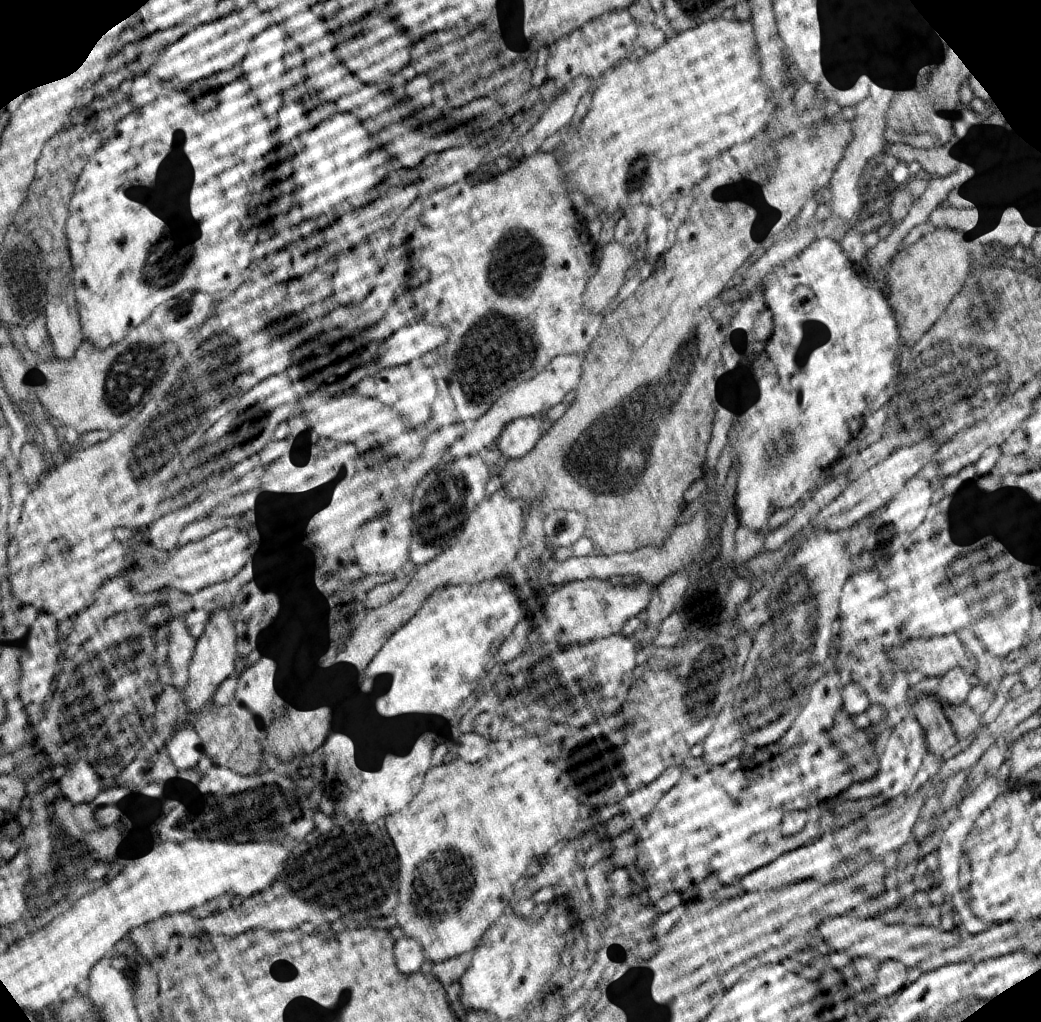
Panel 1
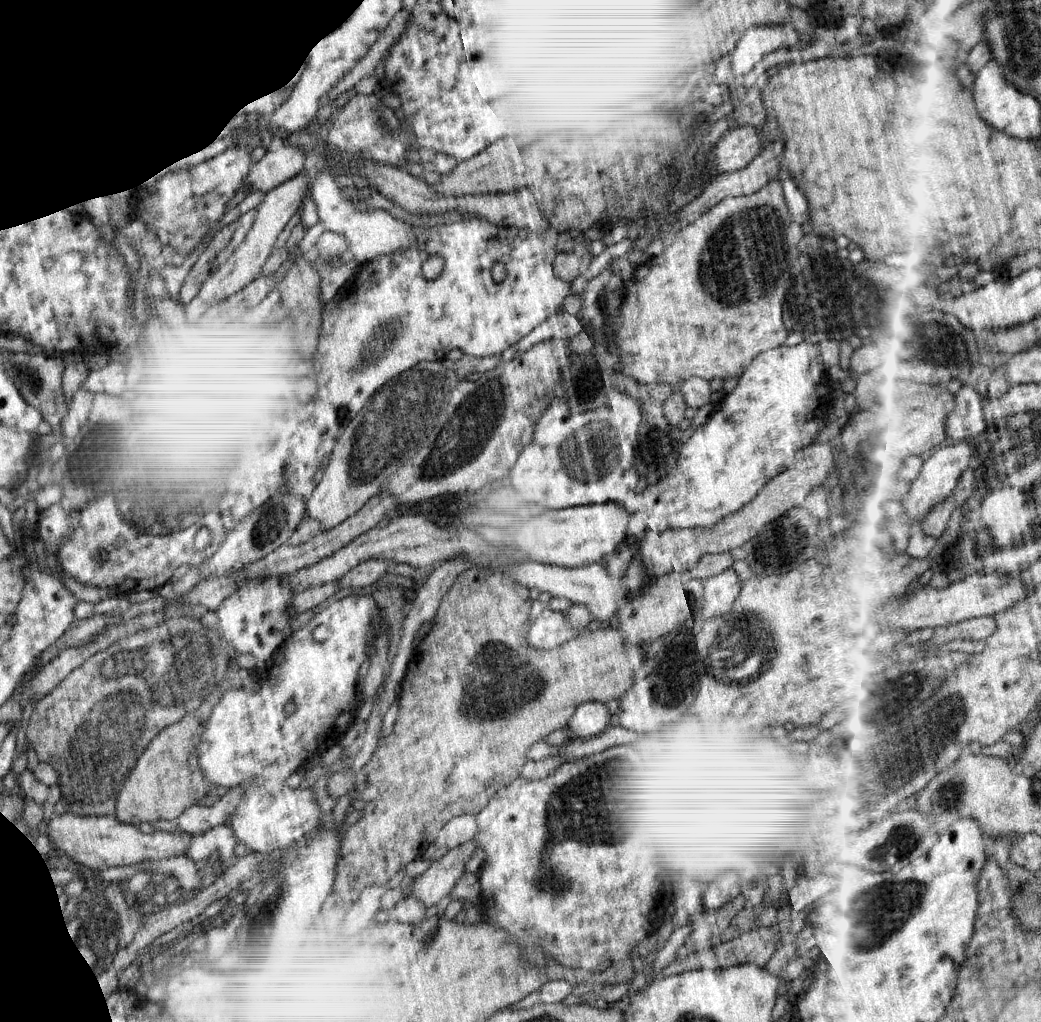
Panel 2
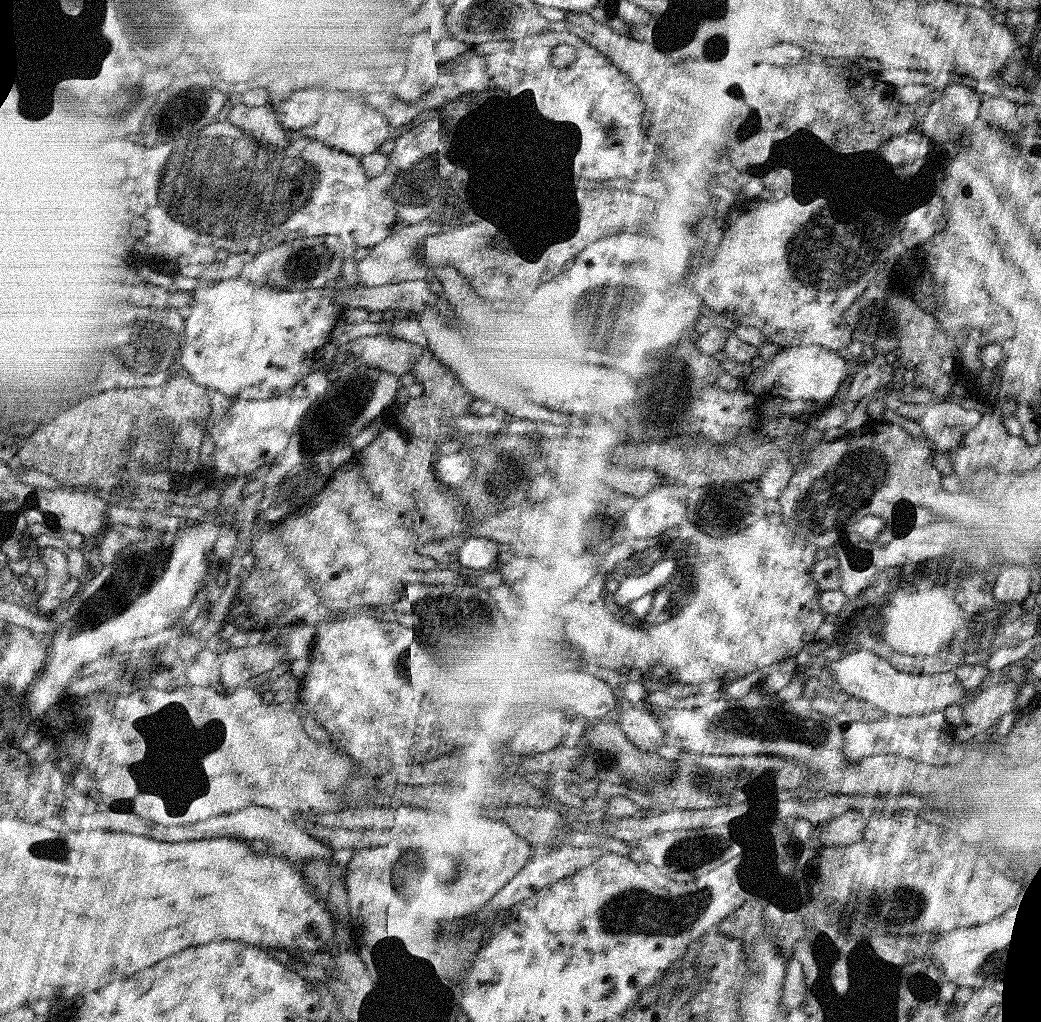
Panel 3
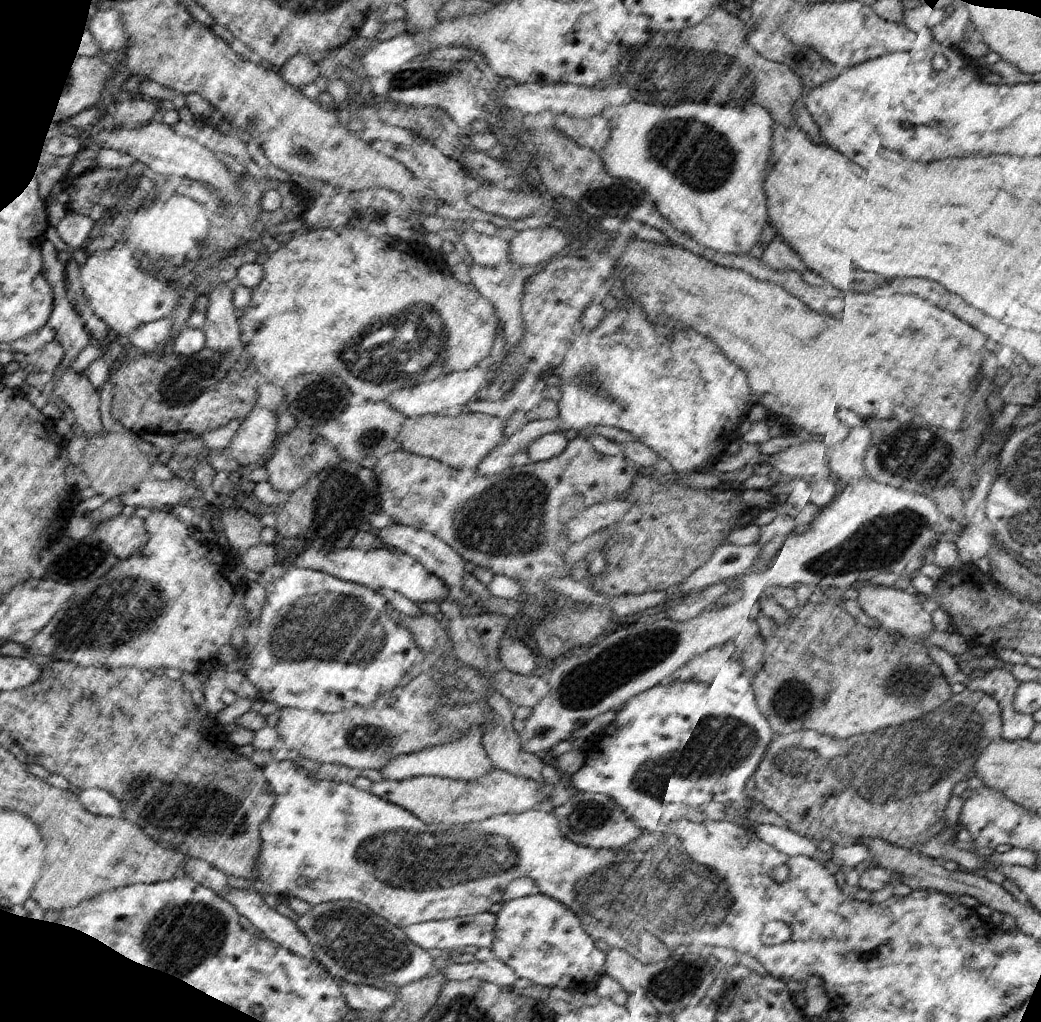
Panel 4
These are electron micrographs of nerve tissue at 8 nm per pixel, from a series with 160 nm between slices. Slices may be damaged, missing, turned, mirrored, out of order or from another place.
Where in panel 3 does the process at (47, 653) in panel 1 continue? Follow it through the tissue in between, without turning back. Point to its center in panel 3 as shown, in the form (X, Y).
(983, 710)

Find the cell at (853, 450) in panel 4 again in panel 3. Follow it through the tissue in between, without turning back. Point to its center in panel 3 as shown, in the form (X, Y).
(204, 671)

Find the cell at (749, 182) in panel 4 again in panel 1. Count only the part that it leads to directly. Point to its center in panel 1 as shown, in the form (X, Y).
(338, 164)

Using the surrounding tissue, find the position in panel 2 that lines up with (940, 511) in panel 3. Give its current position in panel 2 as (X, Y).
(967, 413)

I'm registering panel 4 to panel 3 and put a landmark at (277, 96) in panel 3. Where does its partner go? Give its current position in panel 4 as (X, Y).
(586, 982)

